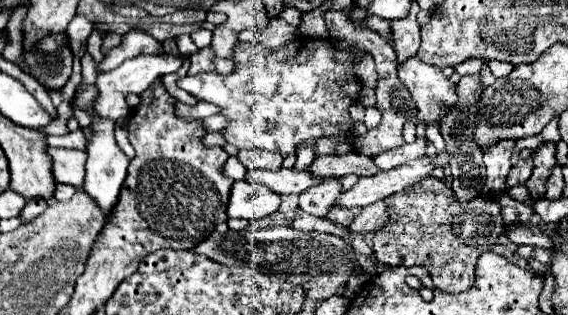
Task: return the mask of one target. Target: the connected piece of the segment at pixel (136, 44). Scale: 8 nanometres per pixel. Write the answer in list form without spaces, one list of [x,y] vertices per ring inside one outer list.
[[[131,27],[121,43],[111,49],[111,53],[105,55],[103,63],[99,63],[99,71],[103,69],[115,69],[119,67],[125,59],[131,59],[131,57],[137,57],[139,53],[151,53],[151,55],[159,55],[163,53],[163,45],[161,41],[157,41],[155,37],[151,37],[147,31],[139,29],[139,27]]]

